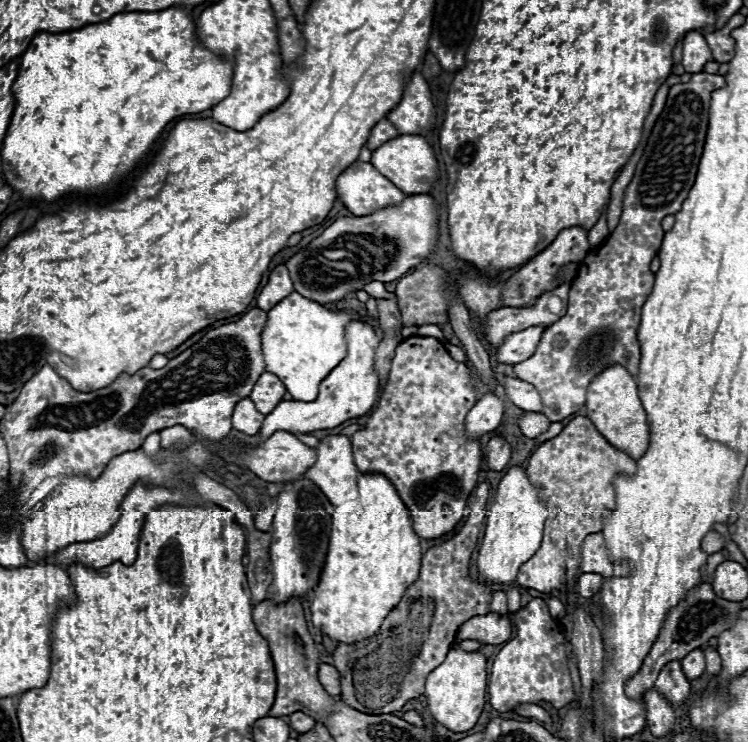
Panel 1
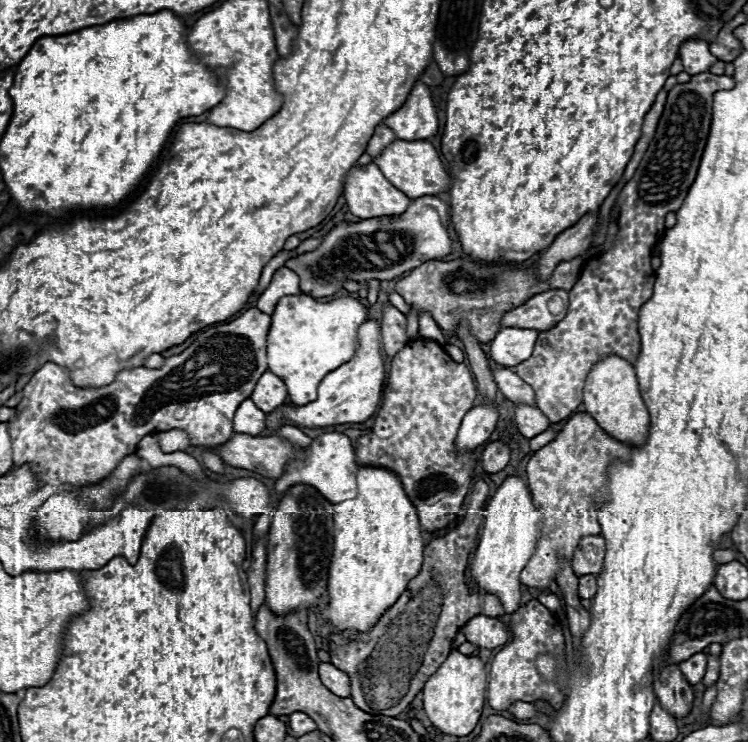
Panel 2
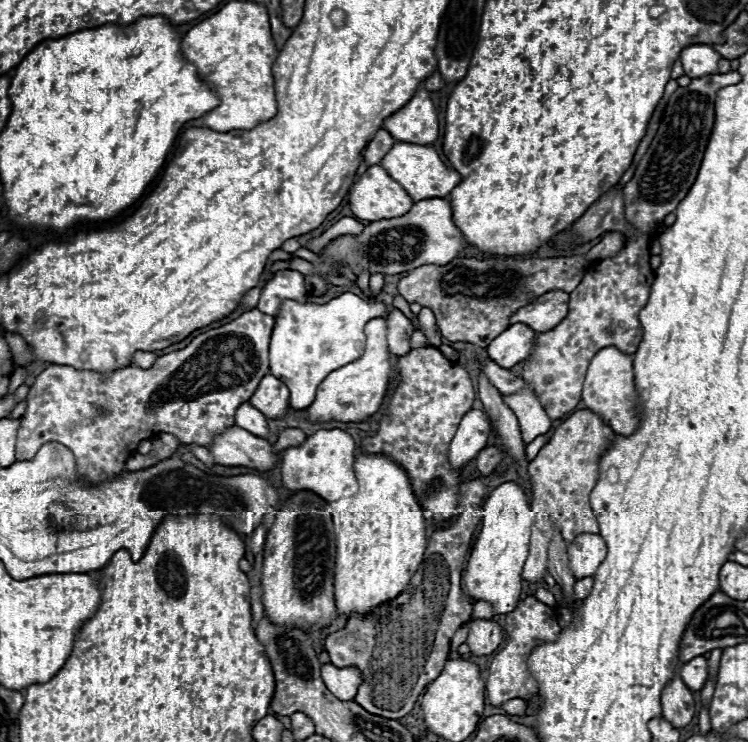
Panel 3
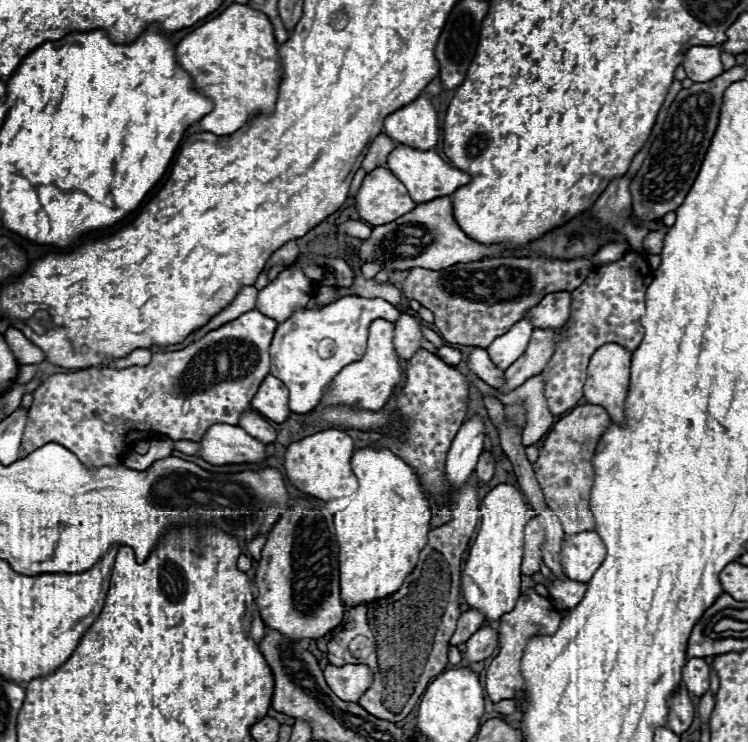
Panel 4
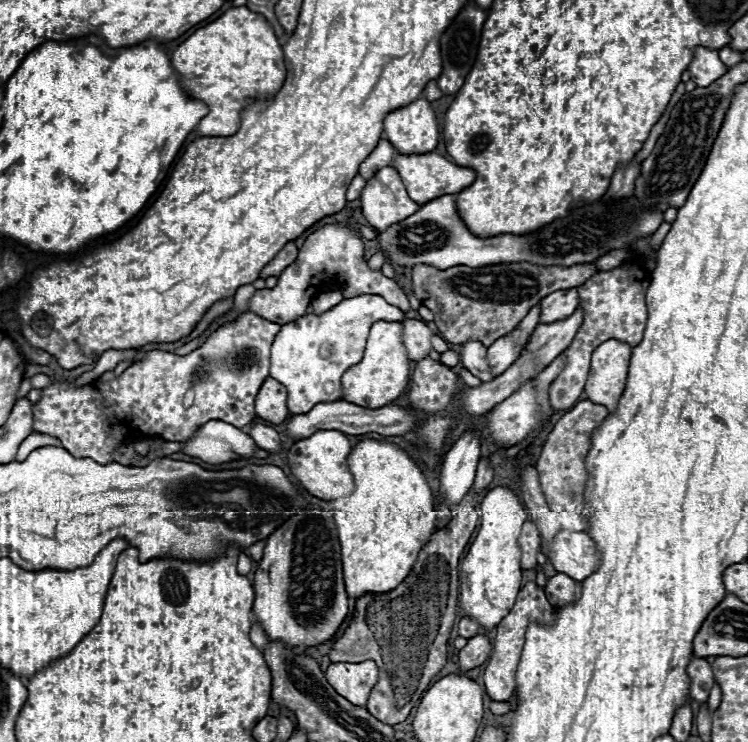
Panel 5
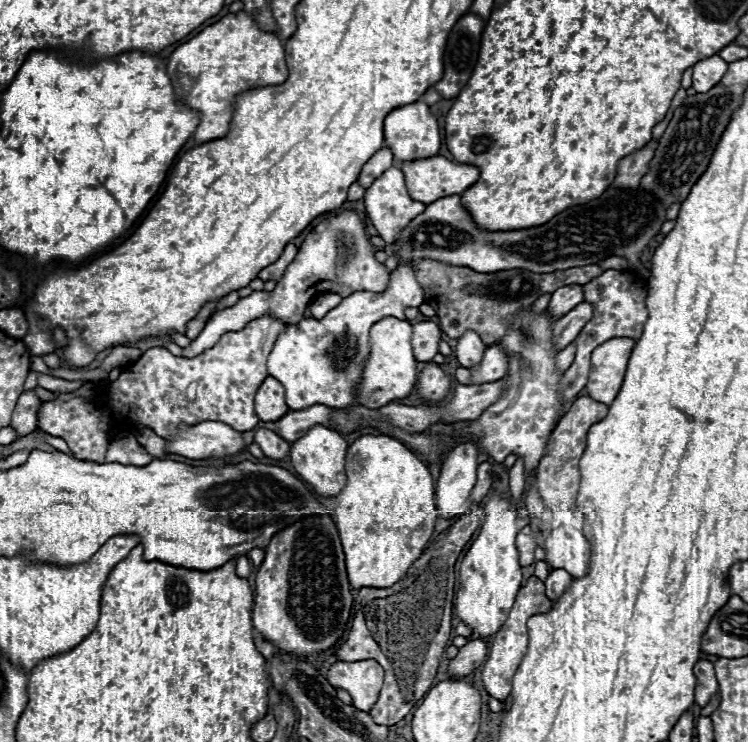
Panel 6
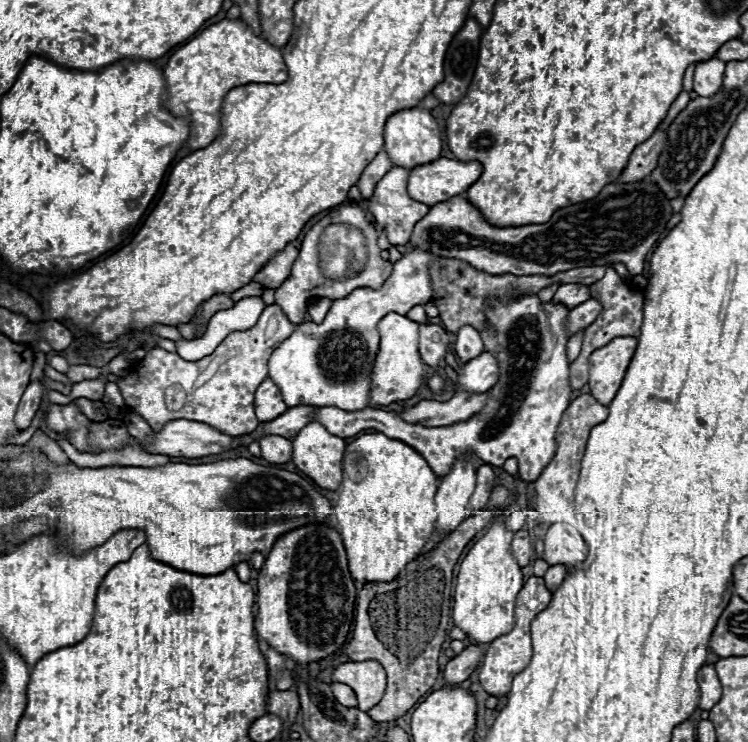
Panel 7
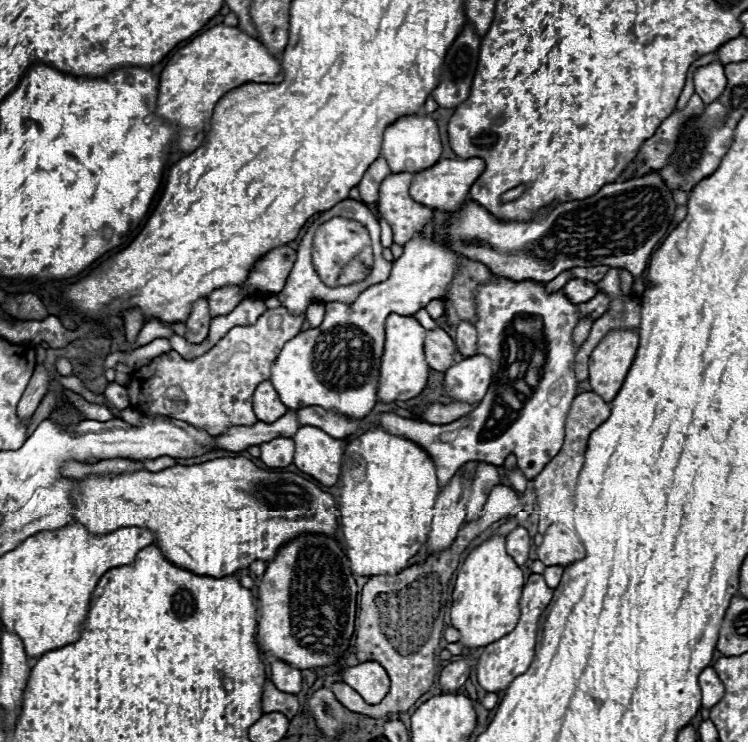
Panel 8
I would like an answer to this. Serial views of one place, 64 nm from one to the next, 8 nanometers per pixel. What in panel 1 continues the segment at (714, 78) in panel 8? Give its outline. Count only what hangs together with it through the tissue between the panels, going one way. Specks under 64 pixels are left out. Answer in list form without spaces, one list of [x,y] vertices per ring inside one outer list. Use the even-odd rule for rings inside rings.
[[[688,32],[684,38],[684,58],[682,58],[682,66],[686,68],[686,72],[696,74],[702,72],[704,64],[712,58],[710,48],[704,40],[704,36],[700,32]]]

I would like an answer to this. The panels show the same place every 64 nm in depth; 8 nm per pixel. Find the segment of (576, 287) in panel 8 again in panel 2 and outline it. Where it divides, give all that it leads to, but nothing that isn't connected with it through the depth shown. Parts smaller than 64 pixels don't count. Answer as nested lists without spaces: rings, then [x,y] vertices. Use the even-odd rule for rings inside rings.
[[[560,288],[542,292],[542,294],[536,294],[530,300],[526,300],[526,304],[522,304],[522,306],[518,306],[514,310],[504,312],[502,318],[500,318],[500,330],[512,328],[512,326],[524,326],[524,328],[536,328],[536,330],[550,330],[566,314],[566,308],[560,314],[550,314],[550,310],[548,310],[546,304],[548,304],[548,300],[552,296],[560,296],[564,300],[564,304],[568,304],[568,292],[566,290],[560,290]]]

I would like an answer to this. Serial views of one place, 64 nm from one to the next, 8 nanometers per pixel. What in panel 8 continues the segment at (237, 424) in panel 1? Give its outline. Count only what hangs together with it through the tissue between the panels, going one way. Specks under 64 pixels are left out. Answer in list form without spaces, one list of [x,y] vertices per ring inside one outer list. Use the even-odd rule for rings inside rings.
[[[274,438],[270,442],[262,442],[260,450],[262,450],[260,460],[266,466],[284,468],[284,466],[292,464],[292,456],[294,456],[294,442],[292,442],[292,438]]]

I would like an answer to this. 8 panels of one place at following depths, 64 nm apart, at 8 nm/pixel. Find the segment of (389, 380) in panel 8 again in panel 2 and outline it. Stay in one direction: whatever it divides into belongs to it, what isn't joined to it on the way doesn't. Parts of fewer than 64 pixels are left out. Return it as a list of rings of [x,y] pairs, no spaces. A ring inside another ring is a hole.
[[[372,320],[364,322],[358,328],[358,348],[354,356],[346,364],[326,374],[326,378],[320,382],[318,398],[302,406],[292,404],[292,402],[282,404],[280,408],[276,408],[274,412],[266,416],[266,430],[274,432],[280,428],[282,422],[292,422],[306,428],[324,428],[324,426],[336,426],[336,424],[346,424],[346,422],[364,422],[366,418],[370,418],[380,404],[382,384],[386,376],[380,344],[382,344],[380,324]]]

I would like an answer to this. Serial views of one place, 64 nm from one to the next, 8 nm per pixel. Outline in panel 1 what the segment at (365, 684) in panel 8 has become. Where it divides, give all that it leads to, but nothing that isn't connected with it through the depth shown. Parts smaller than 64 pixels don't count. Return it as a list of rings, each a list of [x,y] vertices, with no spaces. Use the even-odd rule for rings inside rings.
[[[320,664],[320,670],[318,670],[318,680],[320,684],[324,686],[324,690],[332,696],[338,696],[340,694],[340,674],[334,666],[330,664]]]

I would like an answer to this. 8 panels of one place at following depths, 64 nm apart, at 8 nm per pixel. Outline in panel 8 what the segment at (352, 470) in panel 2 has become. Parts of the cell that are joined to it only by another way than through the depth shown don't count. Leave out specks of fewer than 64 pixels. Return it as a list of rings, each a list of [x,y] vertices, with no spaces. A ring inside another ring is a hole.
[[[302,426],[294,436],[292,436],[294,444],[296,444],[296,452],[294,452],[294,464],[304,472],[310,474],[312,478],[316,478],[320,484],[324,486],[334,486],[338,482],[340,476],[340,468],[342,468],[342,440],[328,436],[324,430],[316,428],[316,426]]]

